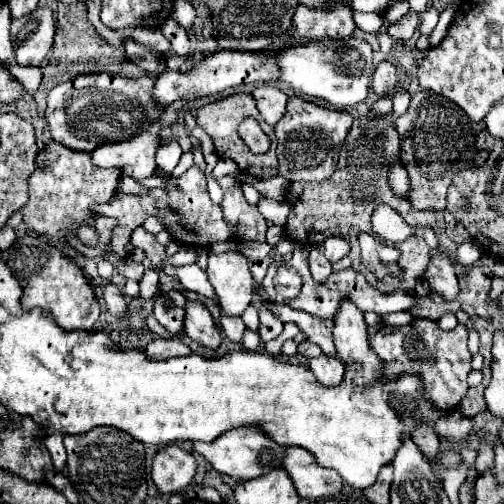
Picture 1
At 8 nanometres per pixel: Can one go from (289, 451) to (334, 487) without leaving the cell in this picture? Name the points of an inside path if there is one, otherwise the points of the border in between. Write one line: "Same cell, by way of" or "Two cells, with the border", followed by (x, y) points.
Same cell, by way of (305, 474), (329, 490)

